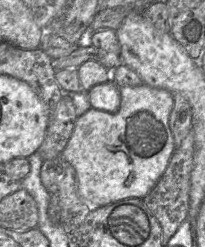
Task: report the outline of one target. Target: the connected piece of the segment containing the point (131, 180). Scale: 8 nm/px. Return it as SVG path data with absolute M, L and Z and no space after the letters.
M147 84L124 86L119 89L119 111L111 114L91 107L77 117L72 135L59 156L75 169L79 197L92 207L103 207L130 198L143 199L157 184L176 150L169 127L174 94Z

